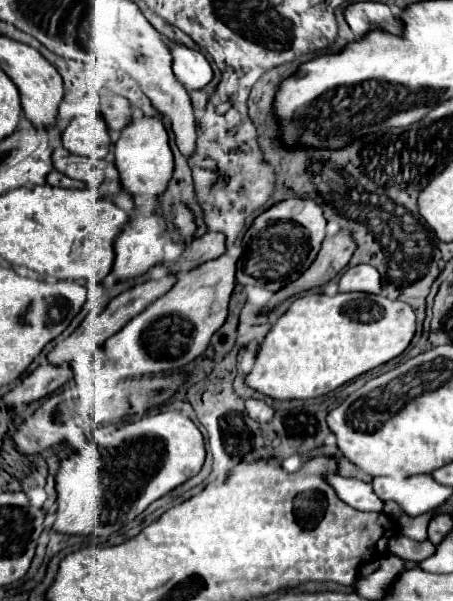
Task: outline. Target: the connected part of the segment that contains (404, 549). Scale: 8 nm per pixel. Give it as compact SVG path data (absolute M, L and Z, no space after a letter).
M397 534L389 540L389 552L395 556L401 556L403 560L413 560L413 562L423 562L425 558L429 558L435 548L429 540L425 542L415 542L403 534Z

